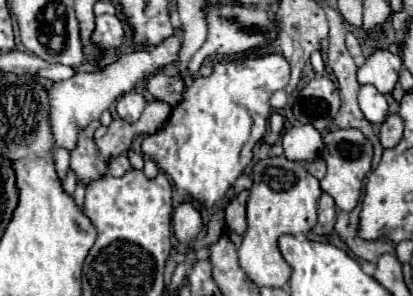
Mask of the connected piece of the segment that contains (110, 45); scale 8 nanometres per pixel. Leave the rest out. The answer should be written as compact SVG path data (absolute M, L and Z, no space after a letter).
M100 16L96 18L96 26L90 38L98 48L102 48L102 52L120 48L124 44L124 26L118 18Z

